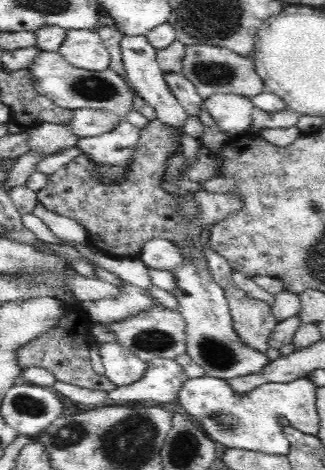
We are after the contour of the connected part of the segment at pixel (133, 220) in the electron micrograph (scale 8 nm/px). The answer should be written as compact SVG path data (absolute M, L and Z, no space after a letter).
M158 118L140 131L140 139L132 161L127 167L123 182L102 182L94 178L94 160L82 154L60 167L56 173L48 175L48 183L37 191L40 204L60 216L77 221L89 233L89 243L97 251L114 256L138 258L142 247L150 239L167 239L181 243L185 237L191 239L196 247L201 247L200 234L206 225L218 223L235 215L244 206L243 199L234 192L218 193L208 190L194 191L200 217L193 222L184 223L177 197L164 190L160 183L168 159L181 147L181 135L176 129L161 123Z

